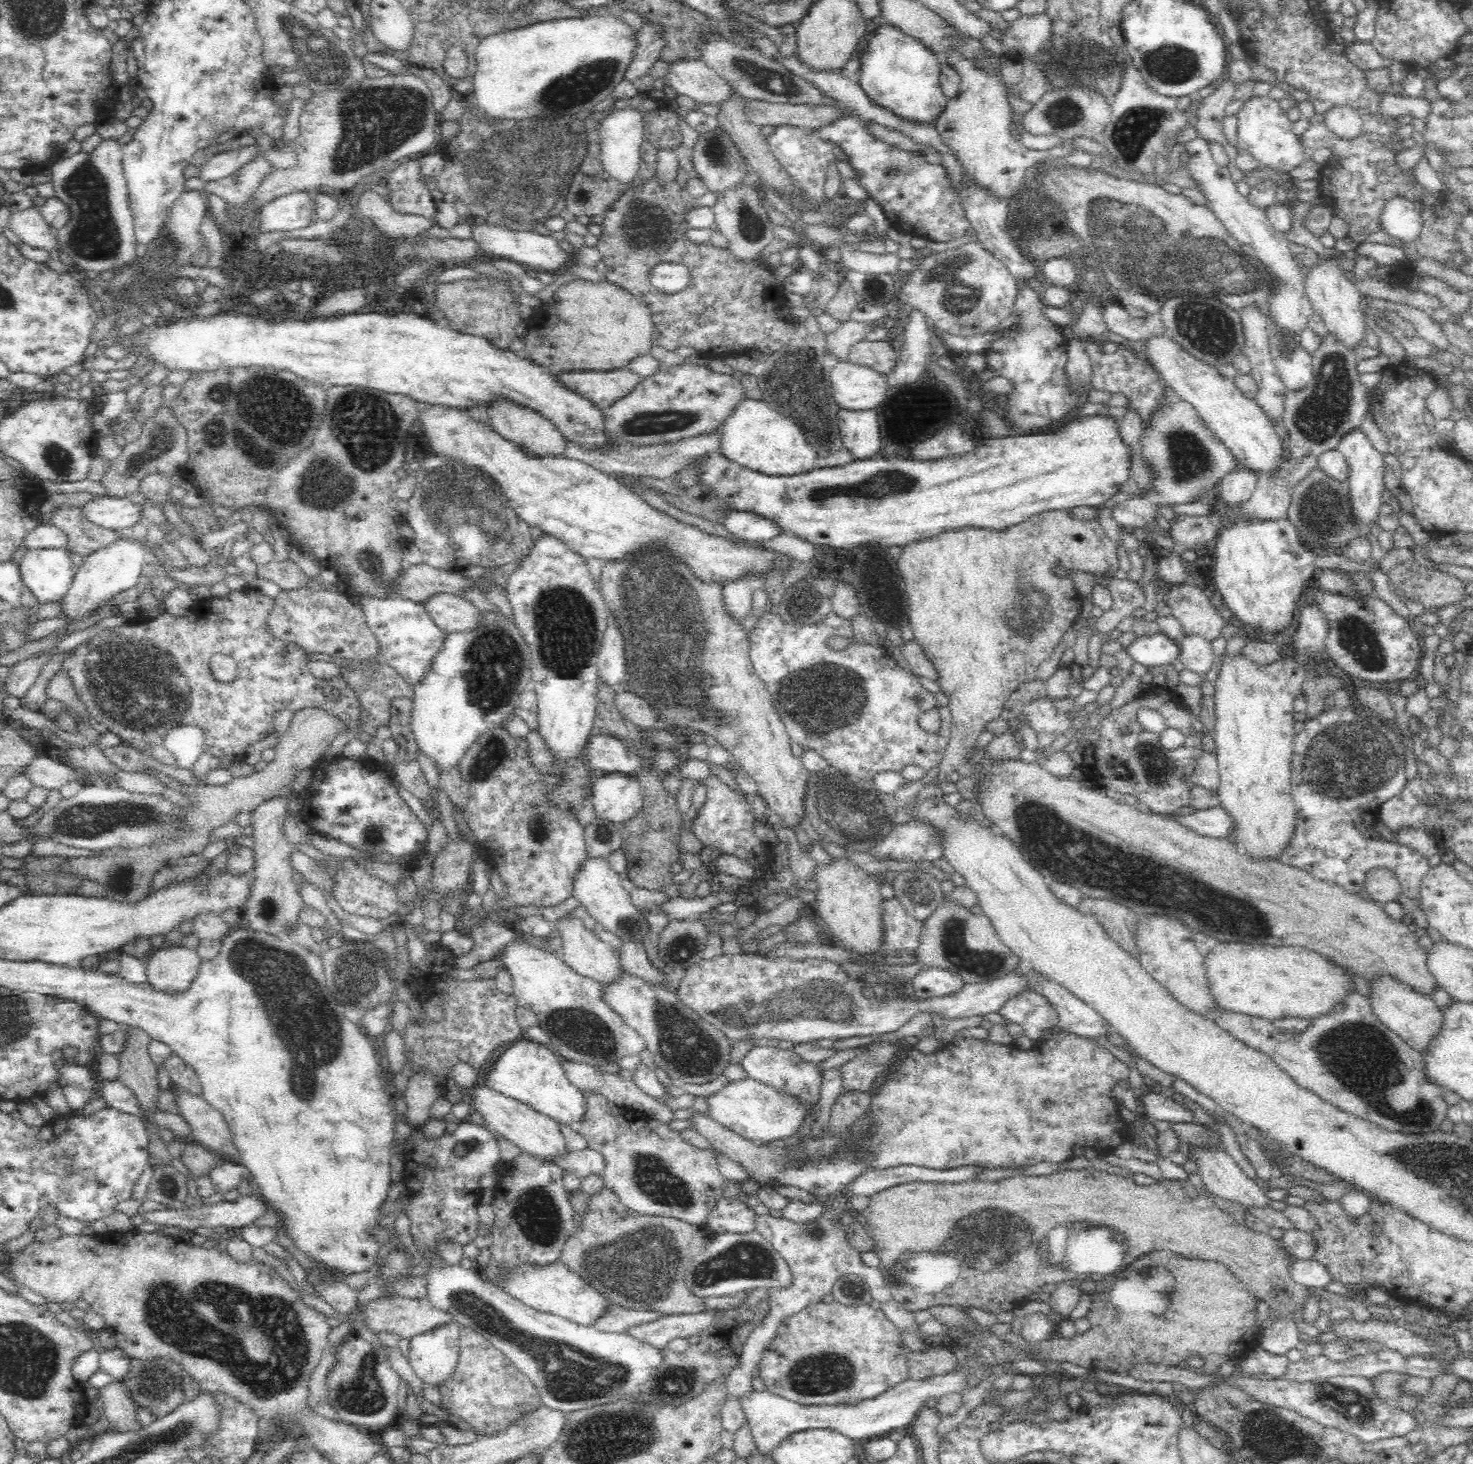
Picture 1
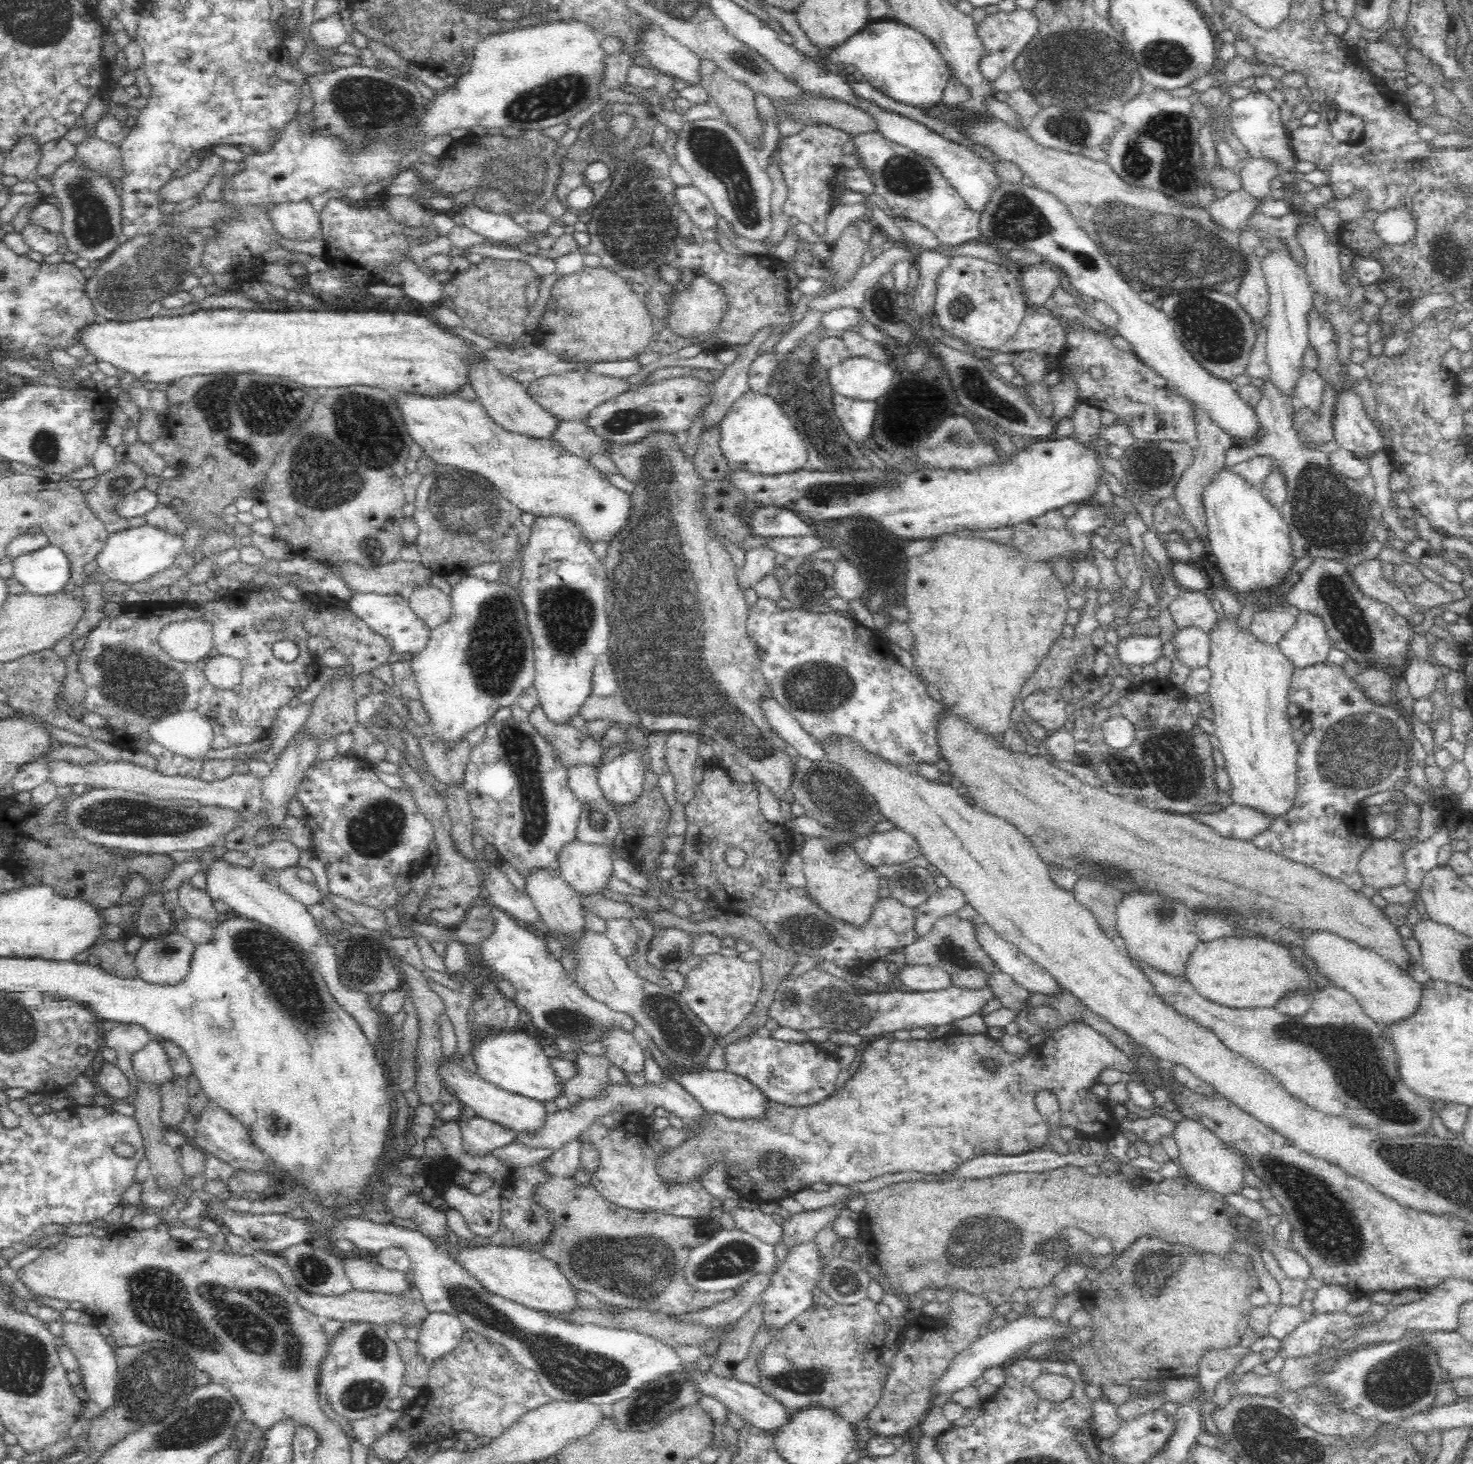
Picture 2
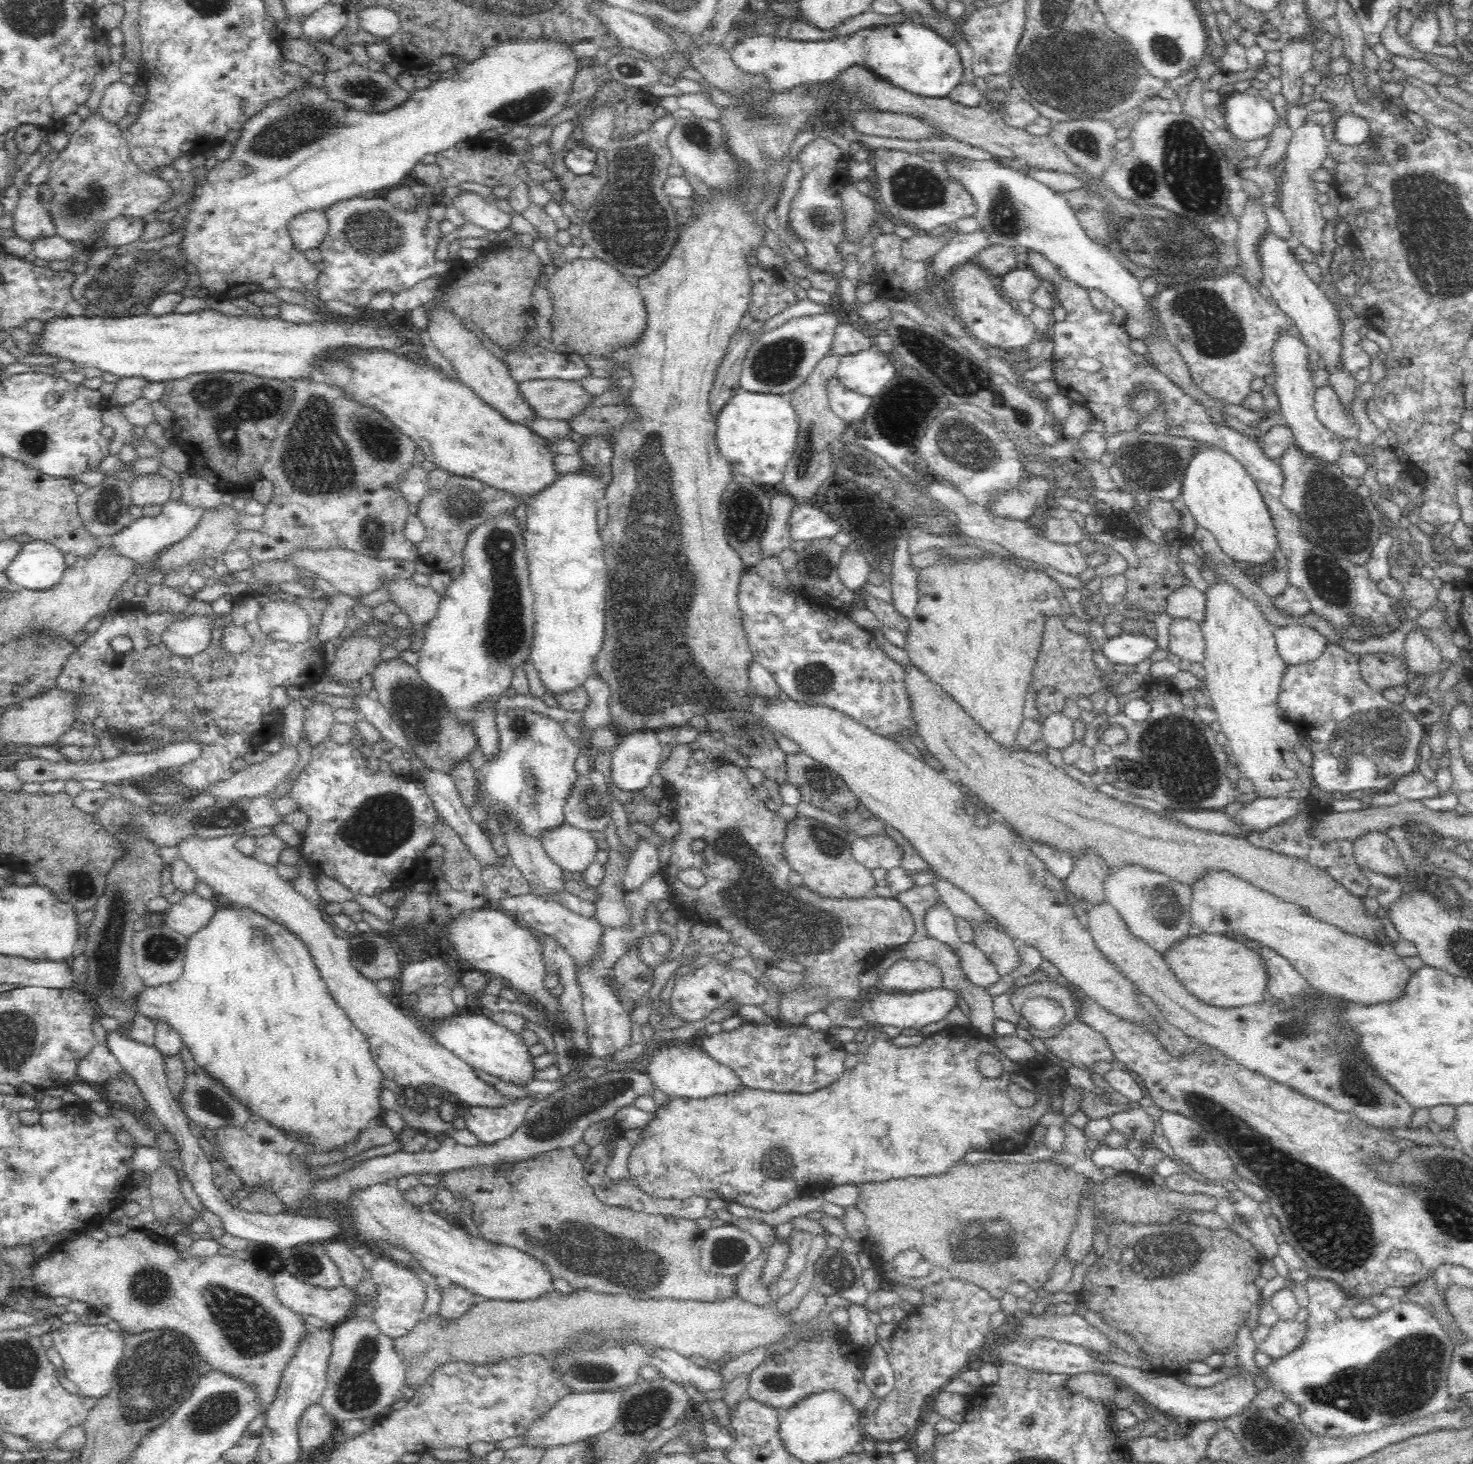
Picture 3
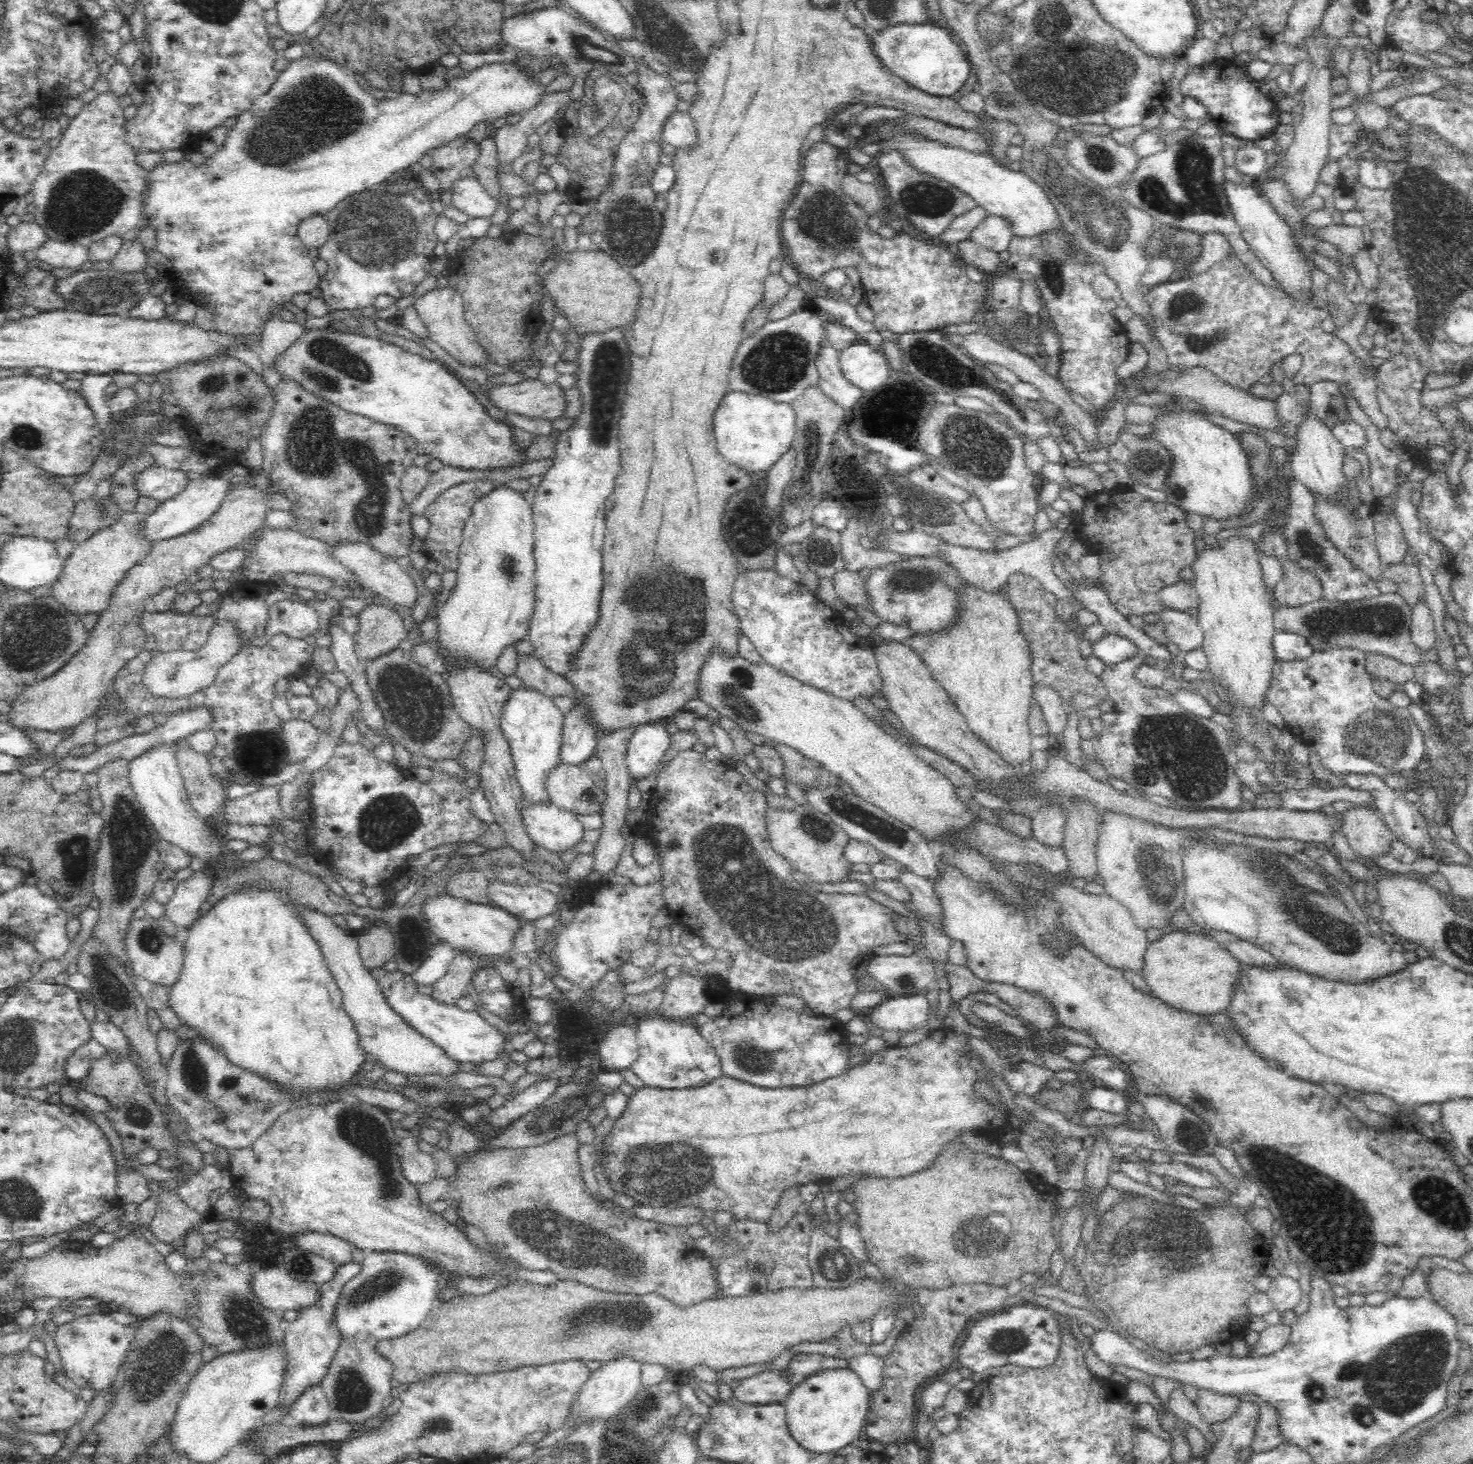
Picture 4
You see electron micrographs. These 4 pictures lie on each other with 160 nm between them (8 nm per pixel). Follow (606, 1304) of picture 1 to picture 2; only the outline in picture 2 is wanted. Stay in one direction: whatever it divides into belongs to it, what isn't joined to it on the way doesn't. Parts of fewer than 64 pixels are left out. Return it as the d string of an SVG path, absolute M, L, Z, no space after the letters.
M460 1241L459 1253L455 1258L490 1292L496 1292L541 1313L572 1315L586 1309L586 1306L580 1305L580 1291L570 1283L558 1264L540 1251L492 1244L472 1246Z

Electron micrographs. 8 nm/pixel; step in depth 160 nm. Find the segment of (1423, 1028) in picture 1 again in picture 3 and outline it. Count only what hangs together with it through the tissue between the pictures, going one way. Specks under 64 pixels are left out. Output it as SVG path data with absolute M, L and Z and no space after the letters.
M1207 873L1191 890L1191 918L1205 934L1233 932L1259 946L1272 947L1319 993L1342 997L1360 1006L1392 1004L1404 996L1413 973L1394 950L1342 932L1331 924L1308 917L1292 904L1274 900L1266 892L1232 877L1230 873Z

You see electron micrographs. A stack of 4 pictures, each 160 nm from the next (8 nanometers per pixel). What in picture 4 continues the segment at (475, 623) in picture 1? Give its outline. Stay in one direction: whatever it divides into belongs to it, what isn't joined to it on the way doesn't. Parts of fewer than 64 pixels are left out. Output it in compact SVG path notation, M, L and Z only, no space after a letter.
M348 542L342 546L332 546L336 559L340 559L346 567L350 567L356 578L360 581L360 586L372 589L376 594L389 600L390 604L397 609L406 609L411 614L412 608L416 606L420 594L414 585L414 581L400 568L400 565L394 558L390 556L382 556L373 548L365 546L365 544L356 544Z

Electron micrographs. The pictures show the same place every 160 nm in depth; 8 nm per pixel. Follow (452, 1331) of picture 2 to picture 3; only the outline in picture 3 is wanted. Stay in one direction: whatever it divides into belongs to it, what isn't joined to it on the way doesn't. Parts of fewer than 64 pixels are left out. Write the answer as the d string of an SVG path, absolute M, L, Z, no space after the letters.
M450 1283L443 1289L446 1289L444 1294L441 1294L440 1308L436 1316L440 1318L442 1327L452 1327L470 1308L470 1304L474 1302L474 1294L467 1292L460 1285Z

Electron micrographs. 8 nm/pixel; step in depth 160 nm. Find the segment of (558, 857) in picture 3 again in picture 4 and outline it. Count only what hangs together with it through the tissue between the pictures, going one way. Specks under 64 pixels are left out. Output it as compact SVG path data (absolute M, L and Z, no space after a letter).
M554 803L524 806L524 823L534 843L554 854L562 854L584 842L584 827L576 817Z

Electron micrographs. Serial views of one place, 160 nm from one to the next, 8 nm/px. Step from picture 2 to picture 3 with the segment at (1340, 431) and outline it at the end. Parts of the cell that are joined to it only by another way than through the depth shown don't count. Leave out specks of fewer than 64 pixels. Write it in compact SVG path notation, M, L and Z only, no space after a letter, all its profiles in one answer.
M1272 231L1268 236L1264 236L1264 240L1258 246L1260 247L1260 259L1262 259L1263 283L1271 293L1270 298L1290 318L1291 324L1299 330L1309 353L1317 358L1328 373L1327 386L1334 390L1342 411L1352 419L1356 388L1360 386L1357 385L1355 376L1345 366L1342 318L1338 315L1336 307L1324 296L1322 289L1306 276L1301 267L1301 261L1293 257L1289 249L1291 243L1292 241L1284 241L1274 235Z

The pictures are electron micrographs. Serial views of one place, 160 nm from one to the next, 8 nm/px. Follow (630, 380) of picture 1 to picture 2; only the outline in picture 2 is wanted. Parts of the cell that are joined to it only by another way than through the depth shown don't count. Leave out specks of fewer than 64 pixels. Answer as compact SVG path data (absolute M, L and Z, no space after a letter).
M576 370L576 372L562 372L562 374L550 374L534 380L526 386L529 396L546 409L559 421L578 421L584 419L600 404L622 395L631 390L628 380L599 374L598 372L588 372Z

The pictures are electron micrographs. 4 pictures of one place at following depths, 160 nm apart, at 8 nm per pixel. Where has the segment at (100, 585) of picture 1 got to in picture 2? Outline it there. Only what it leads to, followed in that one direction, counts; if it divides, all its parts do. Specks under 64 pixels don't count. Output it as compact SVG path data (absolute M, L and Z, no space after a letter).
M144 524L140 528L127 528L109 535L106 544L102 550L95 556L96 570L87 574L90 576L90 582L94 584L103 584L112 580L112 582L122 582L122 584L136 584L150 578L156 574L160 568L152 566L172 566L180 552L183 552L183 538L172 536L165 530L158 530L155 526Z

